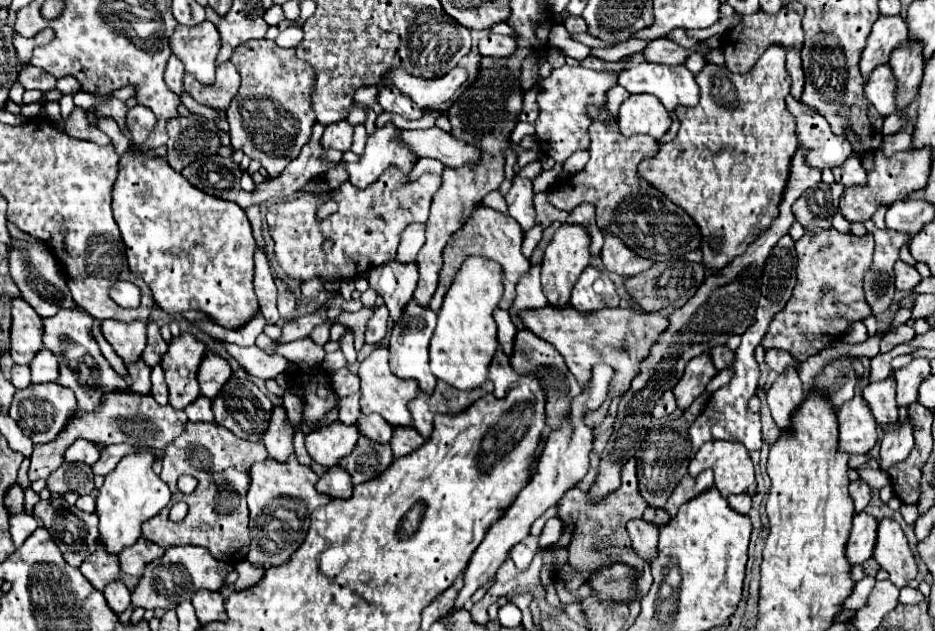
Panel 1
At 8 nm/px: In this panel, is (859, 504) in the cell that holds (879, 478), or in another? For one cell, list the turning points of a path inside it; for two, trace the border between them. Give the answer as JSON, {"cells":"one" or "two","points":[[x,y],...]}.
{"cells":"two","points":[[859,478],[862,481],[865,481],[871,487],[871,490],[873,490]]}

